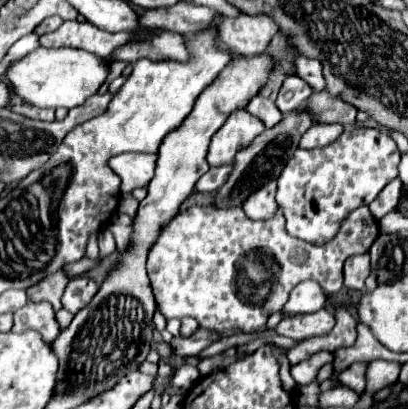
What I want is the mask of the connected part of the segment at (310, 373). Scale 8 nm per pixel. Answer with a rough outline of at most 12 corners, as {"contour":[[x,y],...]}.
{"contour":[[318,351],[292,367],[298,385],[310,385],[324,363],[333,363],[328,351]]}

